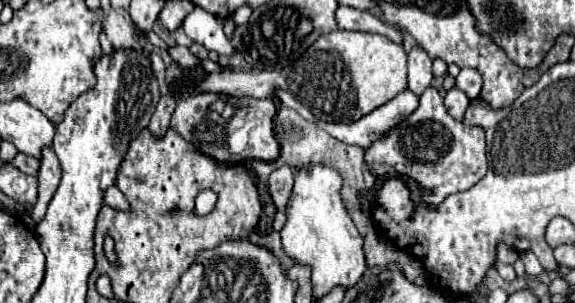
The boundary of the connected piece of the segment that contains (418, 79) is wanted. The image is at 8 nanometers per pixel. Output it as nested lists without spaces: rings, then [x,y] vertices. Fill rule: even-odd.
[[[415,47],[409,53],[409,73],[407,73],[407,89],[413,91],[415,95],[421,95],[429,85],[431,85],[433,73],[431,73],[431,59],[429,55],[421,49]]]

